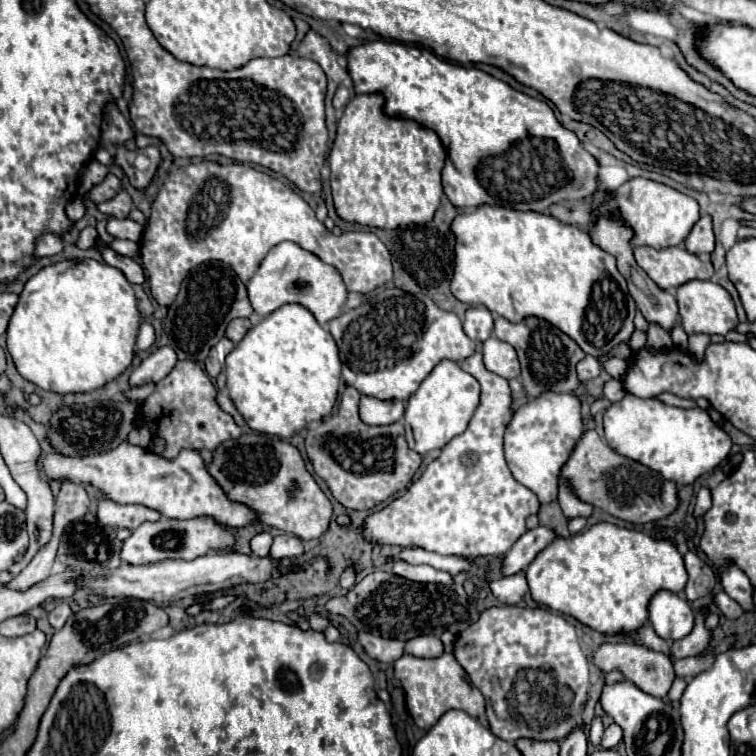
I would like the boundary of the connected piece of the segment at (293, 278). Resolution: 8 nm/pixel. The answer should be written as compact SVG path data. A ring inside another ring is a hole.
M283 241L267 253L257 273L249 281L247 291L249 291L249 301L257 315L269 315L281 305L299 303L307 307L321 325L341 315L347 301L347 287L343 283L341 273L335 267L323 263L311 251L301 249L293 241Z

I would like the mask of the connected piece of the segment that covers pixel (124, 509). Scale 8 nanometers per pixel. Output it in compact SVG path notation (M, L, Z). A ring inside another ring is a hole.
M105 495L97 497L97 519L109 527L125 527L137 529L145 521L157 521L161 517L159 511L149 509L145 505L119 505Z

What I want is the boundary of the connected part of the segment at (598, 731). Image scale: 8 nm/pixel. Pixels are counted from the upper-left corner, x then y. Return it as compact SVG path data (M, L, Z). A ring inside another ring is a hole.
M595 715L593 721L591 721L591 733L589 733L591 743L599 747L599 743L601 743L601 735L603 735L603 721L601 721L601 717Z

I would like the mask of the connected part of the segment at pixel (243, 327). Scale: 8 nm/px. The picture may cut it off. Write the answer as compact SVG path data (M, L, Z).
M233 319L229 325L227 325L227 337L233 341L233 343L239 343L243 337L245 337L245 333L249 331L249 327L251 327L253 323L251 323L251 319Z

